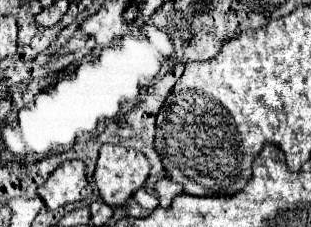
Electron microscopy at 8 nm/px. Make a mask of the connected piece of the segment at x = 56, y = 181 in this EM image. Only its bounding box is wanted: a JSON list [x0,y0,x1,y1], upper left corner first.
[37,160,91,210]

